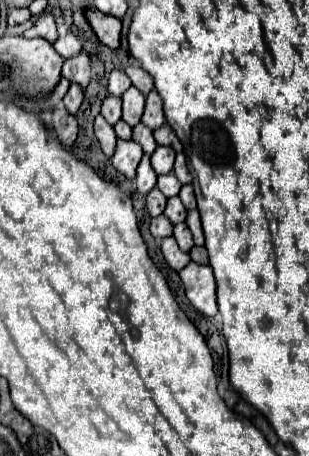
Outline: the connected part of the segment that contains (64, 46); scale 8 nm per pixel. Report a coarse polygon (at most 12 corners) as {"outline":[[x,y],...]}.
{"outline":[[71,31],[53,43],[61,57],[77,55],[83,43]]}

